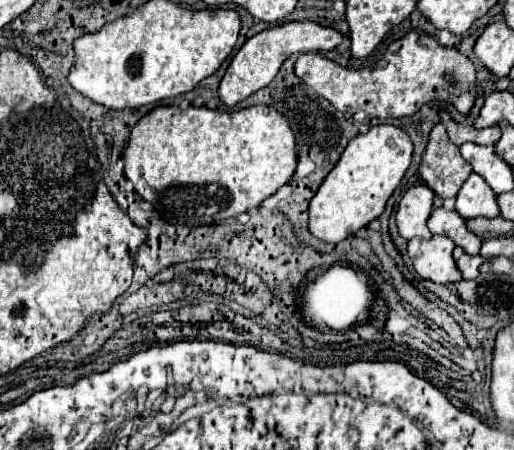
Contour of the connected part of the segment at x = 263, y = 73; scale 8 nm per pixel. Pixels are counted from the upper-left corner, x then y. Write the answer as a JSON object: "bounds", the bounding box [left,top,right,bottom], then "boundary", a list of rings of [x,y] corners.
{"bounds":[218,21,342,107],"boundary":[[[290,21],[278,27],[270,27],[250,37],[240,51],[232,57],[218,89],[218,97],[226,107],[234,107],[244,101],[248,95],[266,87],[278,73],[280,65],[294,53],[310,53],[310,51],[330,51],[342,43],[342,35],[330,27],[322,27],[312,21]]]}

